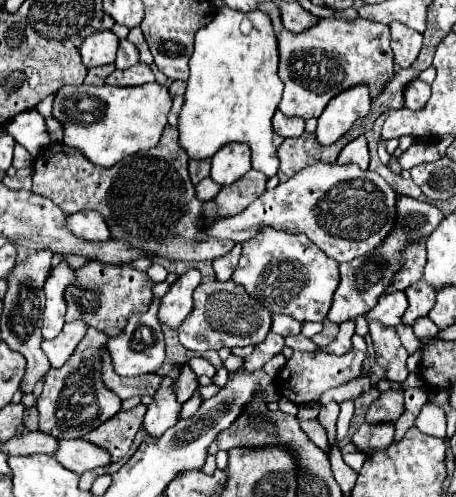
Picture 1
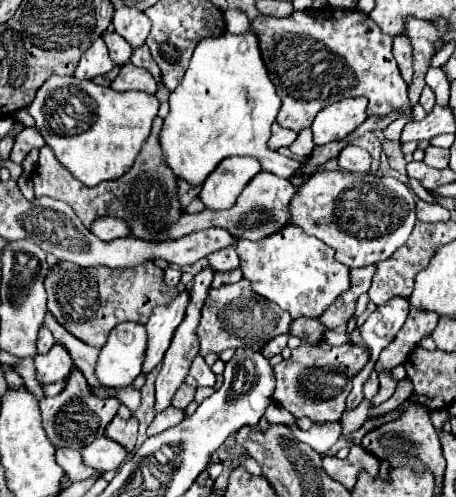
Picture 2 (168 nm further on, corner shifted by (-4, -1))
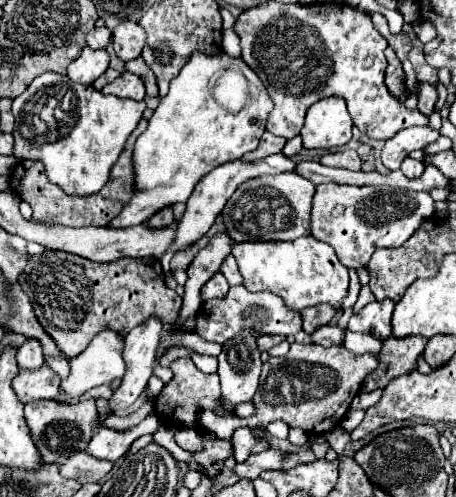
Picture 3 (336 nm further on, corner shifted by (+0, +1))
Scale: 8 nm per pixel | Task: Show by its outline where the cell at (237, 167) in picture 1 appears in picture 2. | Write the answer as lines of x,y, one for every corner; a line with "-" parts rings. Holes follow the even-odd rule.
251,156
225,158
225,162
221,162
221,166
217,166
217,170
213,170
213,174
203,182
199,198
211,210
231,208
241,190
259,170
259,162

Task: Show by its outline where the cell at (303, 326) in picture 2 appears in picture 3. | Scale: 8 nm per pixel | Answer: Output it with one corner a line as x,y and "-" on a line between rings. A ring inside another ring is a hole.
321,326
311,334
311,340
321,346
333,346
333,344
343,344
345,340
345,330
339,326

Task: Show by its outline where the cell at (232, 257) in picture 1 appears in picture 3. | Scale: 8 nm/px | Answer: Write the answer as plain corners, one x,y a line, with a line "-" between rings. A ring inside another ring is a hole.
217,272
201,290
203,290
201,300
207,302
207,300
213,300
213,298
225,298
227,290
229,290
229,284
227,284
225,276
221,272

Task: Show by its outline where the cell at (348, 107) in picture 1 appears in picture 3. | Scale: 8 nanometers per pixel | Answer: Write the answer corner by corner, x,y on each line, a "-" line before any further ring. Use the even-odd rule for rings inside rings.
327,98
313,104
305,116
301,128
303,148
331,150
347,144
351,140
351,116
347,112
345,100

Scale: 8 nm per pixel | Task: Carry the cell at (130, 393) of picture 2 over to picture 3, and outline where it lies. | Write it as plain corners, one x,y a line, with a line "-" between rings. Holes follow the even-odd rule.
45,356
45,364
49,368
53,368
61,380
65,380
65,376
69,375
70,366
69,361
64,358
55,358
55,356

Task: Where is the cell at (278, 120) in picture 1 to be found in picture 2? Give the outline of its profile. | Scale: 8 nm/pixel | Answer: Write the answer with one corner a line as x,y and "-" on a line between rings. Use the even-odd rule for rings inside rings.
275,122
273,124
273,136
269,138
269,148
277,150
281,146
291,146
291,142
295,142
295,138
297,138
295,130
285,130

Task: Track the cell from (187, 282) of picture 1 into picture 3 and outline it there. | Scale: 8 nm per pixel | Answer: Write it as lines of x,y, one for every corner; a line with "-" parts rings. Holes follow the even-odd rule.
151,318
143,322
141,326
133,328
125,336
125,376
121,378
121,386
113,392
109,398
107,414
113,414
115,410
129,408
139,394
145,390
153,368
157,364
157,346
159,346
159,334
161,334
161,322

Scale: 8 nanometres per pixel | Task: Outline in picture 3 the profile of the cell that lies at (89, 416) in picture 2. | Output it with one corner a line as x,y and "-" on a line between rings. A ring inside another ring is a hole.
37,400
25,406
25,422
31,430
31,440
35,448
41,452
43,462
59,462
65,464
73,452
81,452
87,448
93,432
97,430
97,410
95,400
77,402
75,406
59,406
55,400

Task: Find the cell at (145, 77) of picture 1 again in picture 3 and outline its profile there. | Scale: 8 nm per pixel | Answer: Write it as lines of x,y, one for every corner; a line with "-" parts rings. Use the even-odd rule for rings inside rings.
123,72
117,80
113,80
111,84
101,88
103,94
113,94
119,98
131,98
131,100
143,100
145,98
145,84
143,80
139,80
139,76
131,74
131,72

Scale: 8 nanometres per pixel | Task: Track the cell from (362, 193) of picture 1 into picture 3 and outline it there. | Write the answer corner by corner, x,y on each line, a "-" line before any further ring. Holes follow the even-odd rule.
335,182
319,184
313,210
313,238
331,244
339,262
347,268
367,266
377,248
401,246
417,232
417,228
435,212
435,200
429,192
413,192
391,186
341,186

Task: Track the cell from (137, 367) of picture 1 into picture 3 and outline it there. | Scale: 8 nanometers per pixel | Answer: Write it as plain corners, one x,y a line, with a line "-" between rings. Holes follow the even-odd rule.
103,330
101,334
97,334
91,344
75,358
69,360
69,366
71,366
71,372
65,380
61,380
61,386
59,386
59,396
57,396
57,402
59,404
67,404
67,398
77,398
81,394
85,394
87,390
95,388
95,386
101,386
105,382
113,382
113,380
119,380
123,374
125,374
125,362
121,358
121,352
123,352
123,336
119,336
117,332
109,332
109,330

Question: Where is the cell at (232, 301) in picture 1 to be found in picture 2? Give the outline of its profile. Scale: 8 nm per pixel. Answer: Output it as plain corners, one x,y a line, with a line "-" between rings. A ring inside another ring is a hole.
241,278
235,284
211,288
205,300
205,306
201,308
201,322
197,326
197,338
199,338
199,354
207,356
211,352
221,354
227,348
241,348
249,346
251,350
261,350
269,340
273,340
279,334
285,334
289,330
291,316
281,310
277,304
261,298
251,290
251,284

